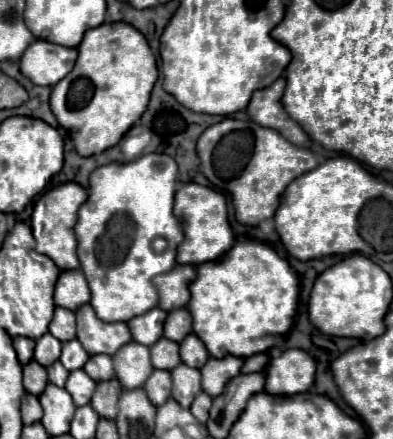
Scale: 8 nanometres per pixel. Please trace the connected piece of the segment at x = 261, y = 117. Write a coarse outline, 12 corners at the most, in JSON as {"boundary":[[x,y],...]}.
{"boundary":[[286,79],[256,91],[248,115],[258,125],[278,129],[298,147],[308,135],[280,105]]}

